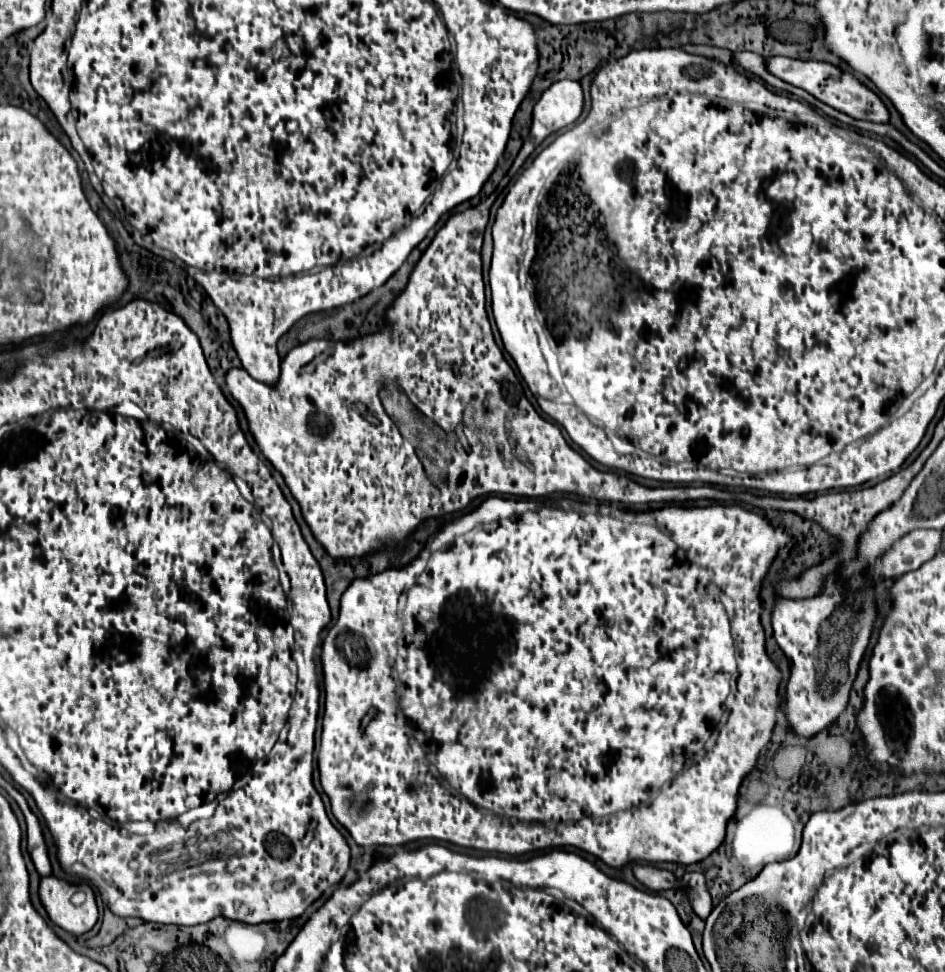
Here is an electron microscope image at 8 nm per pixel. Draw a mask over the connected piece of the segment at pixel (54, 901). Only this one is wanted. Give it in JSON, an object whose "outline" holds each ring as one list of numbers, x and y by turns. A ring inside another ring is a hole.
{"outline":[[48,876,40,882,38,894,50,920,72,936,86,934,98,920,94,892,88,884,74,886,54,876]]}

